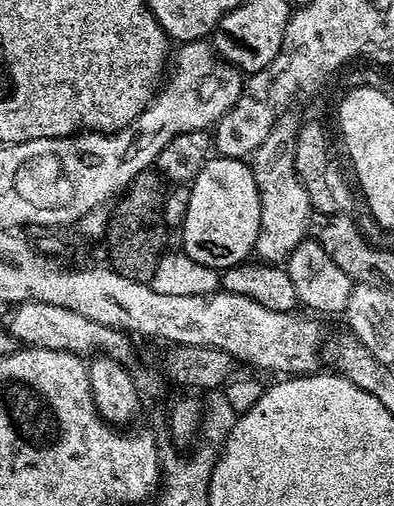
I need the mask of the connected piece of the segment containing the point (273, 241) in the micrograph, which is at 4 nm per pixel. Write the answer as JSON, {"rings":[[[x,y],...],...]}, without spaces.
{"rings":[[[290,115],[279,116],[270,127],[268,138],[264,138],[248,158],[252,178],[256,178],[256,190],[260,194],[260,232],[252,252],[255,257],[259,256],[259,261],[276,265],[286,261],[298,243],[307,239],[312,219],[308,190],[304,190],[304,182],[300,182],[294,165],[300,120]]]}

